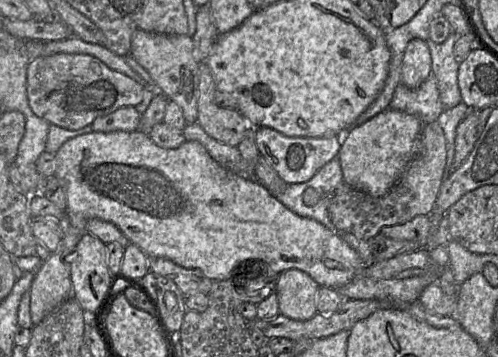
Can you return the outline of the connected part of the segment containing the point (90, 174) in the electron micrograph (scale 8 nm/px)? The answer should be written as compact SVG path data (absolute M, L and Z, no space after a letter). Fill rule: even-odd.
M137 129L132 132L113 131L113 132L90 132L68 139L55 153L56 170L54 176L64 189L67 198L65 230L64 236L58 250L50 255L50 257L41 263L37 270L36 276L30 287L30 312L33 326L42 322L51 312L59 307L64 301L72 297L72 283L70 278L71 255L74 252L78 242L87 232L87 223L91 219L101 219L114 224L127 238L129 243L136 245L148 257L166 258L175 264L195 271L199 271L206 278L213 281L226 280L237 274L255 275L266 273L269 277L277 277L288 269L299 269L306 272L319 286L339 290L341 287L349 283L364 267L364 263L358 253L351 248L339 235L326 228L319 222L301 217L287 207L285 207L275 196L257 180L245 174L234 173L218 162L216 162L208 154L204 146L198 141L185 141L179 147L174 149L165 149L156 145L150 136ZM253 261L258 261L266 266L266 271L259 271Z

